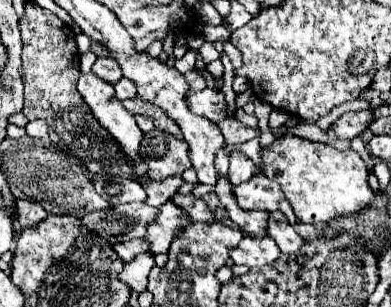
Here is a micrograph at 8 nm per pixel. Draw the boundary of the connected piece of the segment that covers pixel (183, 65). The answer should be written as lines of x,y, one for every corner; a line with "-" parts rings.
188,49
186,55
182,59
176,59
176,69
180,73
188,73
188,71
194,71
194,65
196,65
196,57
198,57
198,51
196,49

